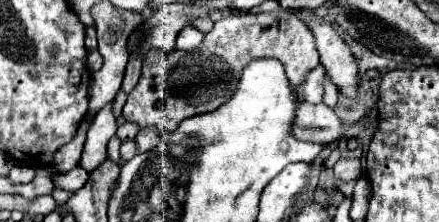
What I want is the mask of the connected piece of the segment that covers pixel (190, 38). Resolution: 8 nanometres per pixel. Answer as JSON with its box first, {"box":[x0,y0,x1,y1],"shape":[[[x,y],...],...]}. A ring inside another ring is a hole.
{"box":[176,27,204,51],"shape":[[[184,27],[184,29],[180,31],[180,35],[178,35],[176,47],[188,51],[188,49],[194,49],[196,45],[200,45],[202,39],[204,39],[204,33],[200,33],[200,31],[194,29],[194,27]]]}

